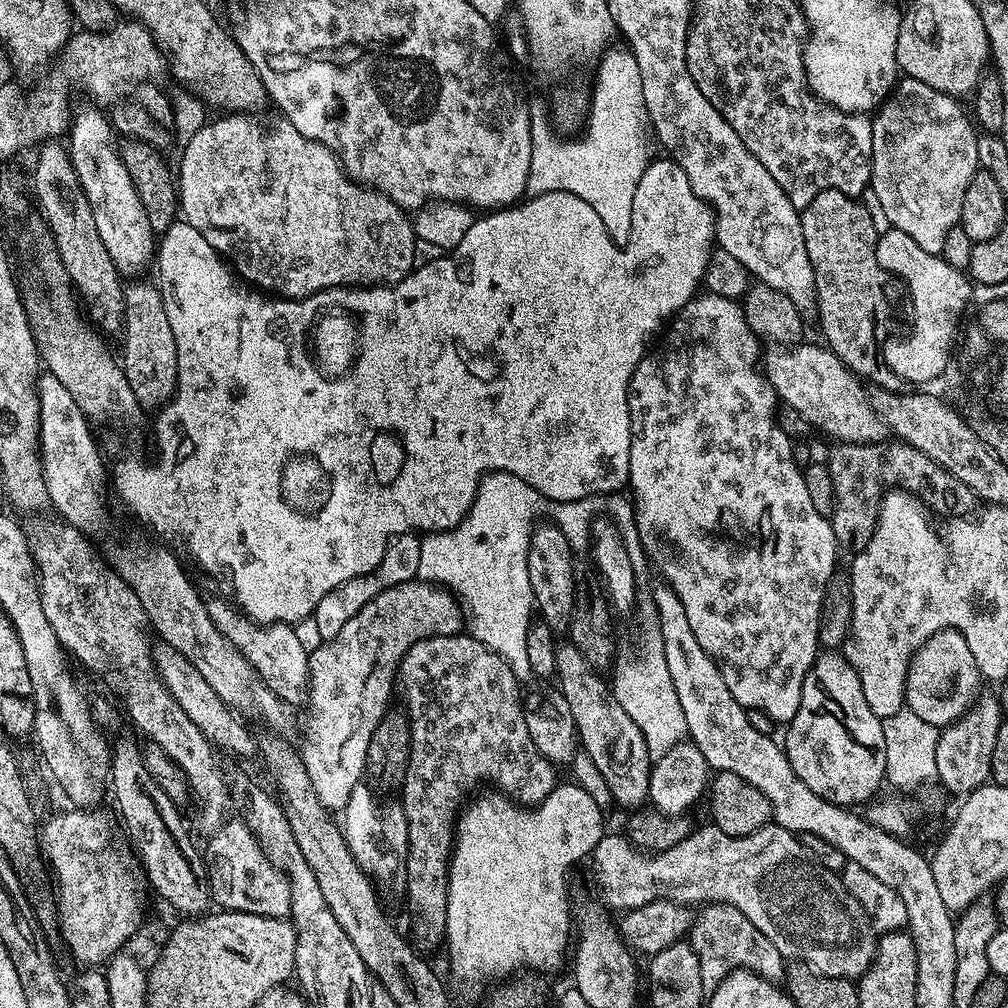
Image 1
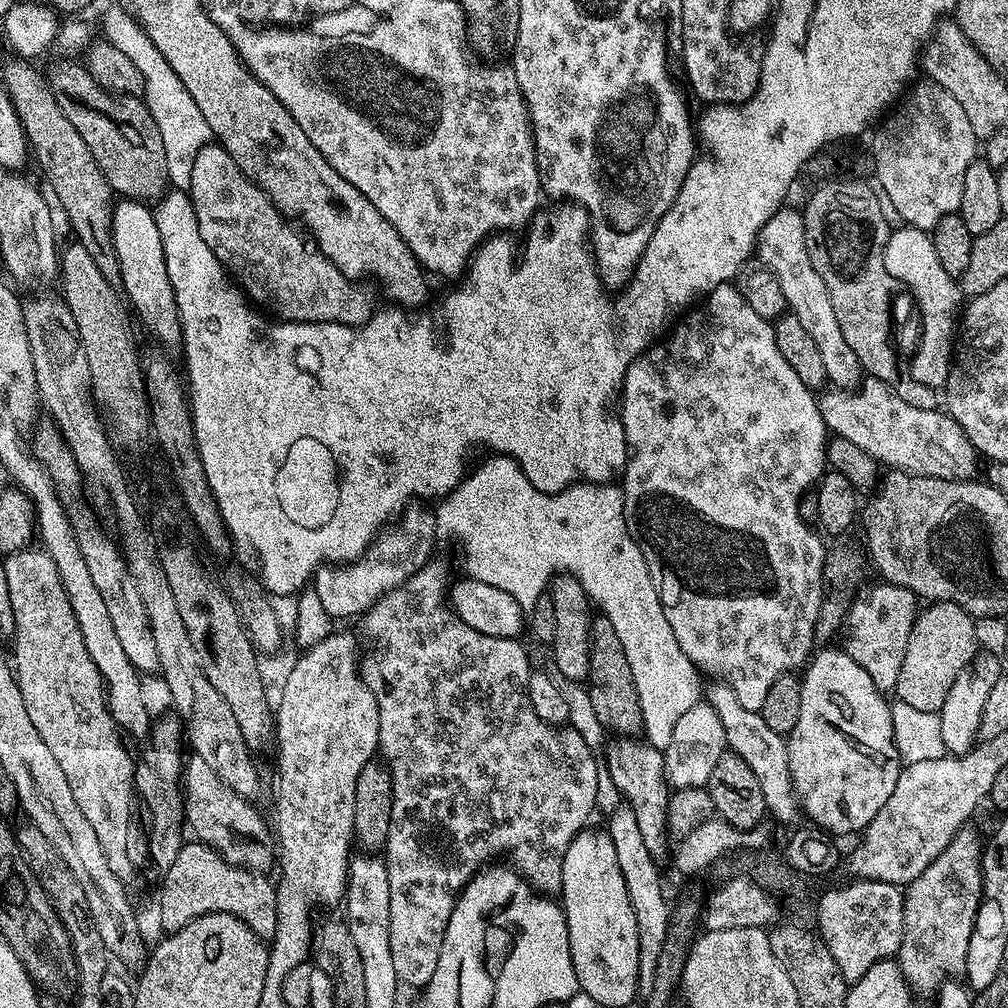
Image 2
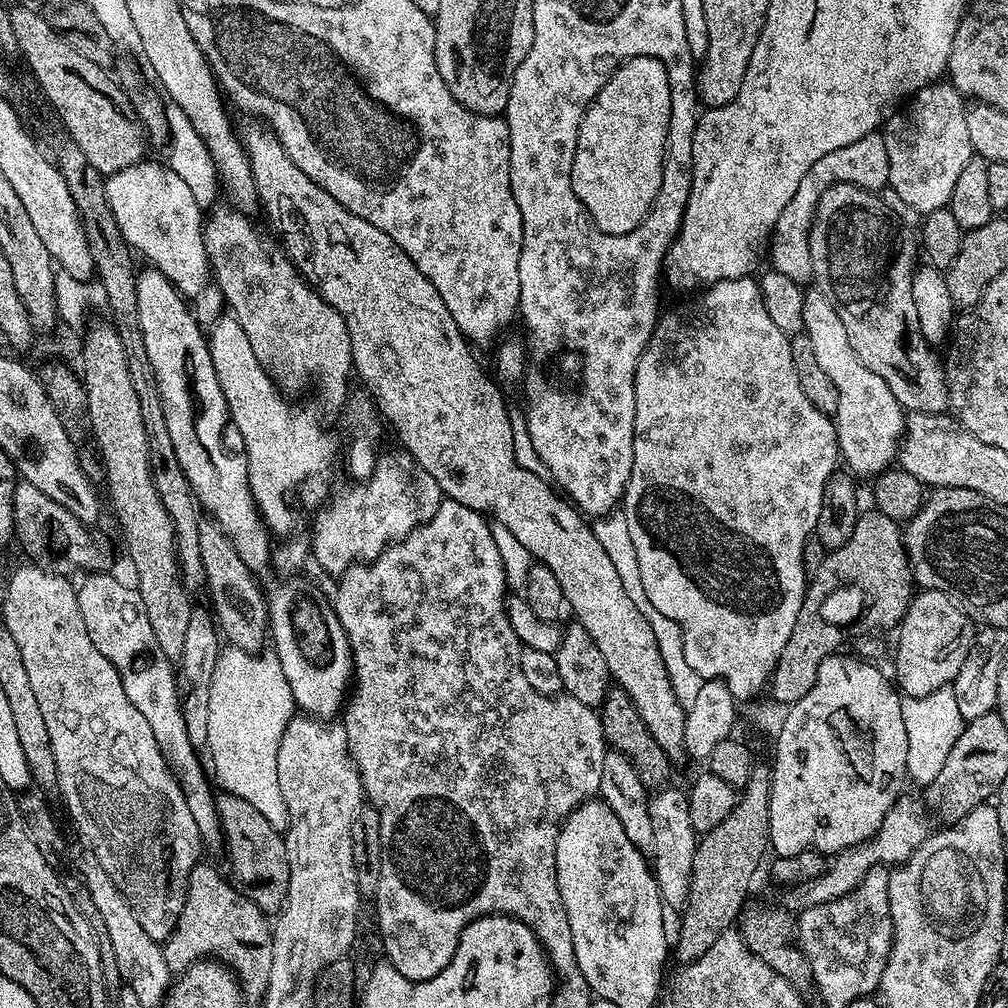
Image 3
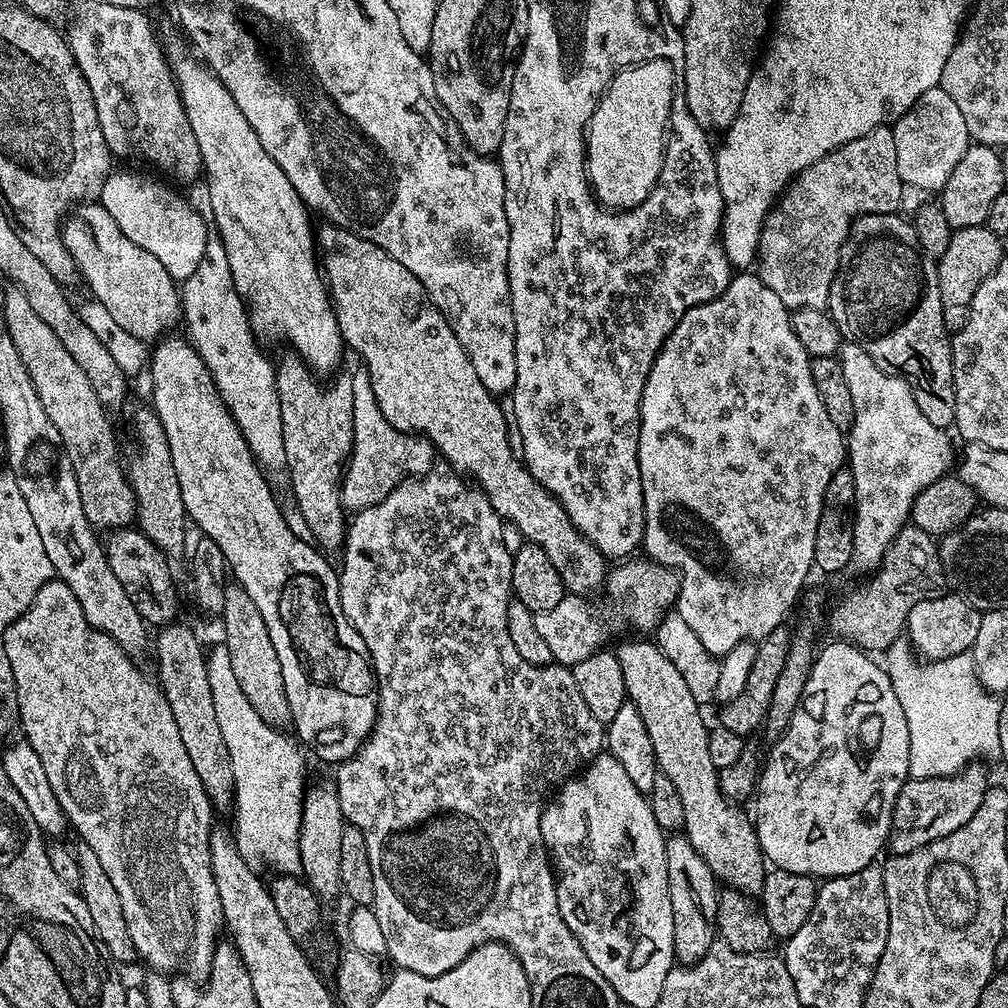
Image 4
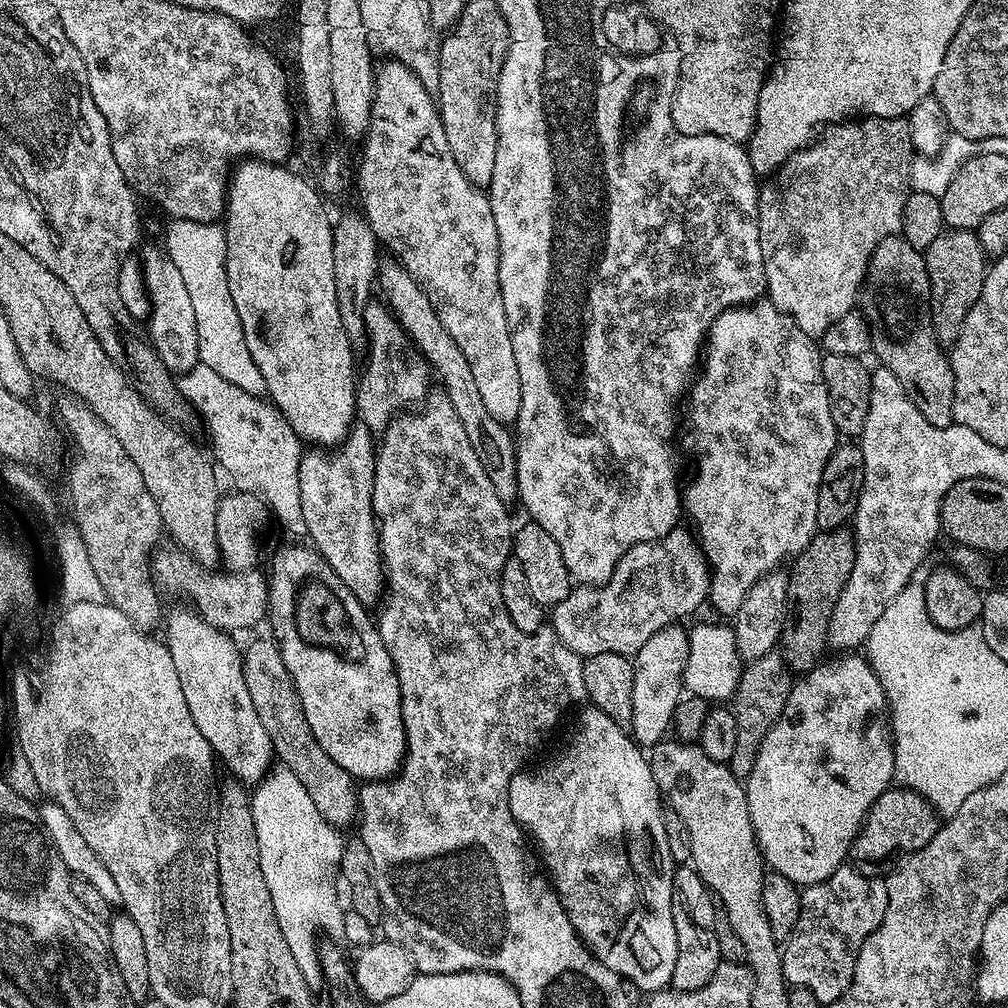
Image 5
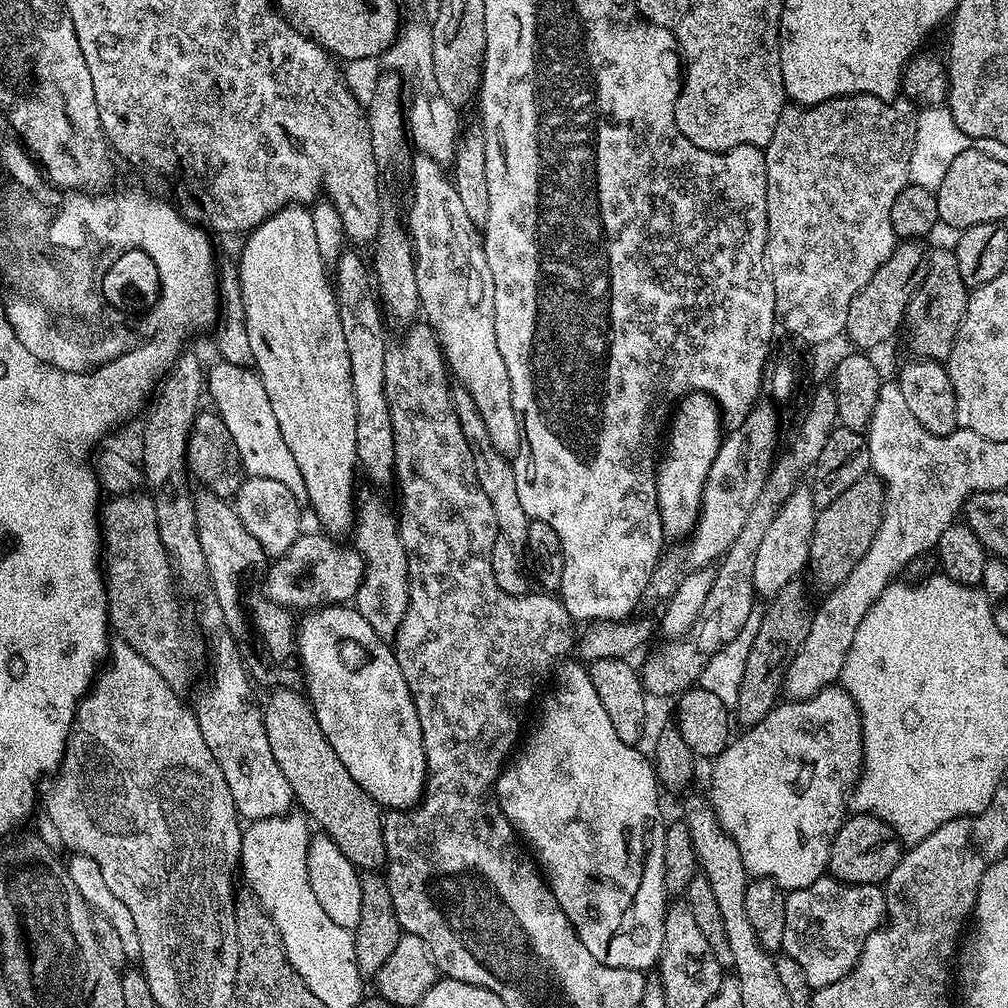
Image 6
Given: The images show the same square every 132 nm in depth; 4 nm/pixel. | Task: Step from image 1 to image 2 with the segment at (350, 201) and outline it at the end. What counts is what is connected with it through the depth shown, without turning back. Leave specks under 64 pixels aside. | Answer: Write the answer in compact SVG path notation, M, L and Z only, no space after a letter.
M213 142L198 150L186 191L192 198L202 242L210 246L225 272L234 278L253 305L280 320L336 320L339 324L357 325L372 317L374 305L372 292L364 285L367 283L351 280L334 266L334 262L330 262L330 258L323 256L315 244L306 239L305 233L272 205L267 194L236 165L220 143Z

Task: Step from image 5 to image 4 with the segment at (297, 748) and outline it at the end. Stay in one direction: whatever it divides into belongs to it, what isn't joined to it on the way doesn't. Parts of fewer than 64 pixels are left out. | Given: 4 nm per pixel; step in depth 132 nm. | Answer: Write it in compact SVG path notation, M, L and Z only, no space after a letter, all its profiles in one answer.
M229 583L224 590L219 619L224 620L222 644L230 654L230 667L234 669L234 678L238 678L238 686L242 686L242 694L246 694L250 706L258 710L270 727L283 729L292 719L290 701L286 699L286 682L282 682L278 650L274 650L274 642L270 642L270 630L266 630L266 622L258 606L254 606L254 598L250 598L239 584Z

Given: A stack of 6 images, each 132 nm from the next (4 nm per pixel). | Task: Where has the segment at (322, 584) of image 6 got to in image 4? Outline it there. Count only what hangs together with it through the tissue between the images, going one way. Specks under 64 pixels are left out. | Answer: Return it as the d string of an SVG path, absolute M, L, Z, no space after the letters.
M133 527L113 529L107 536L104 545L108 565L126 594L130 596L130 600L134 602L139 616L150 626L171 623L177 617L175 614L178 610L178 598L173 586L170 585L167 568L170 564L167 557L143 532Z

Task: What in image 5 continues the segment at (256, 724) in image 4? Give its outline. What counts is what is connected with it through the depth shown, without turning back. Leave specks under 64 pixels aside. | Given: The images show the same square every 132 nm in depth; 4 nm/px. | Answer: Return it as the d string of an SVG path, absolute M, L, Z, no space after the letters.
M273 767L255 785L250 803L258 834L262 878L266 878L266 887L270 889L270 902L274 902L282 938L286 938L286 946L290 946L290 954L294 954L294 962L298 962L298 970L302 970L308 987L319 989L322 981L316 932L325 932L328 938L344 935L346 908L341 893L340 896L336 893L336 884L345 837L336 833L337 825L318 814L318 806L306 794L306 786L286 767Z

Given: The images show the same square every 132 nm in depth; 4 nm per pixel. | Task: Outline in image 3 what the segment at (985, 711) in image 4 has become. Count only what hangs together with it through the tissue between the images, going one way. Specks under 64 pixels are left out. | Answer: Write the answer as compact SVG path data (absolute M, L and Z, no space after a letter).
M951 687L940 688L934 694L926 694L922 698L904 696L900 702L902 710L902 722L906 722L906 738L908 749L906 750L906 770L908 780L911 783L927 786L938 778L938 770L946 762L946 754L954 750L954 742L964 732L966 721L962 714L958 714L958 702Z

